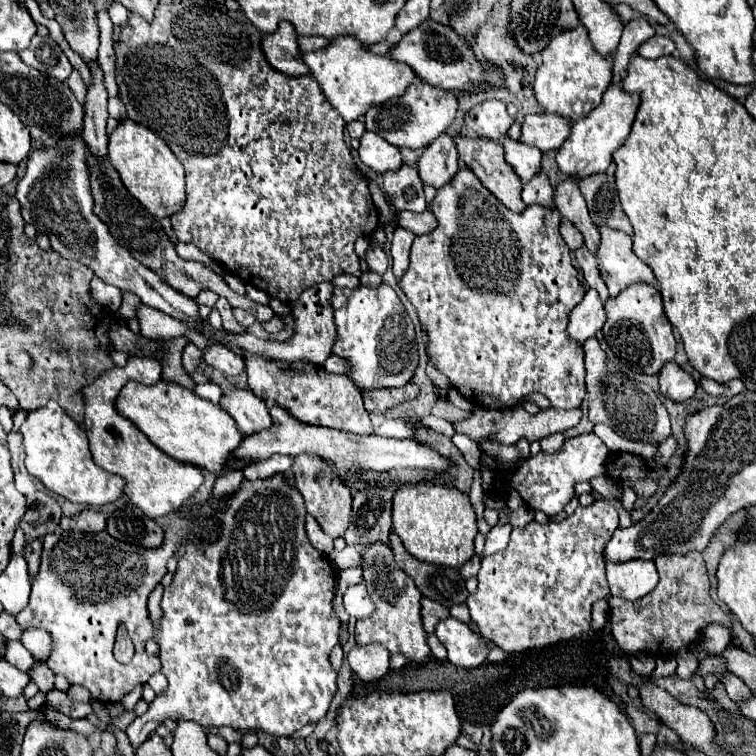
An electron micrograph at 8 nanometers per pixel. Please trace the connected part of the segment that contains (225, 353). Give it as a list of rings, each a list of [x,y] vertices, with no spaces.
[[[210,344],[202,350],[204,364],[224,372],[226,376],[238,376],[244,370],[244,360],[232,348],[224,344]]]

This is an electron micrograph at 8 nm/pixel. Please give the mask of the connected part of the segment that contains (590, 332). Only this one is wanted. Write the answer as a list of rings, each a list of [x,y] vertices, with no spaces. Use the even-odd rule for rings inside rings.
[[[590,288],[582,298],[582,302],[570,312],[566,334],[568,338],[584,346],[584,342],[594,338],[594,334],[604,326],[604,320],[606,320],[604,304],[600,302],[598,292]]]

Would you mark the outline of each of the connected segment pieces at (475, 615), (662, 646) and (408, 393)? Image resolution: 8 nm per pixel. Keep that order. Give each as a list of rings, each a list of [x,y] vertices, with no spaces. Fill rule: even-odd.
[[[598,498],[592,506],[578,506],[572,516],[562,522],[538,524],[530,522],[526,528],[512,528],[510,542],[504,550],[484,556],[478,572],[478,590],[468,598],[472,624],[478,634],[508,654],[524,652],[530,648],[542,648],[576,638],[590,630],[592,604],[608,594],[608,582],[604,572],[604,546],[618,528],[616,508]]]
[[[690,552],[690,554],[686,554],[686,556],[678,556],[678,554],[664,554],[664,556],[658,556],[658,560],[654,560],[656,562],[656,566],[658,566],[658,574],[660,574],[660,582],[658,582],[658,586],[650,592],[650,594],[646,594],[646,596],[642,596],[640,600],[634,600],[634,602],[630,602],[630,600],[624,600],[624,598],[610,598],[608,600],[608,604],[610,604],[610,630],[612,630],[612,636],[614,636],[614,640],[618,642],[618,646],[626,652],[626,654],[648,654],[648,656],[672,656],[672,654],[676,654],[678,650],[682,650],[682,648],[690,648],[690,646],[694,646],[698,640],[700,640],[700,634],[702,634],[702,630],[708,626],[708,624],[720,624],[720,626],[724,626],[724,628],[728,628],[730,630],[730,634],[732,634],[732,646],[736,646],[736,648],[740,648],[740,640],[734,636],[734,632],[732,632],[732,618],[730,618],[730,614],[726,614],[712,598],[710,598],[710,584],[708,584],[708,576],[706,576],[706,566],[704,566],[704,560],[702,560],[702,554],[700,552]]]
[[[414,382],[404,384],[402,388],[374,388],[374,390],[362,390],[362,400],[368,412],[382,414],[386,408],[396,406],[398,402],[416,398],[418,386]]]

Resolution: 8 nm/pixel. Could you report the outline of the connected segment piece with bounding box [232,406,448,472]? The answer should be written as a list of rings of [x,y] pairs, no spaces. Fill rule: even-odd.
[[[274,406],[272,408],[272,428],[254,432],[250,436],[244,436],[240,446],[232,452],[234,458],[254,458],[254,460],[264,460],[274,454],[286,454],[286,456],[298,456],[298,454],[308,454],[308,456],[318,456],[326,464],[330,464],[334,470],[376,470],[376,472],[386,472],[392,468],[434,468],[434,470],[444,470],[448,464],[440,460],[440,456],[426,448],[420,446],[418,442],[404,438],[382,438],[382,436],[358,436],[352,432],[344,430],[334,430],[334,428],[322,428],[322,426],[310,426],[302,424],[300,420],[294,420],[284,408]]]

